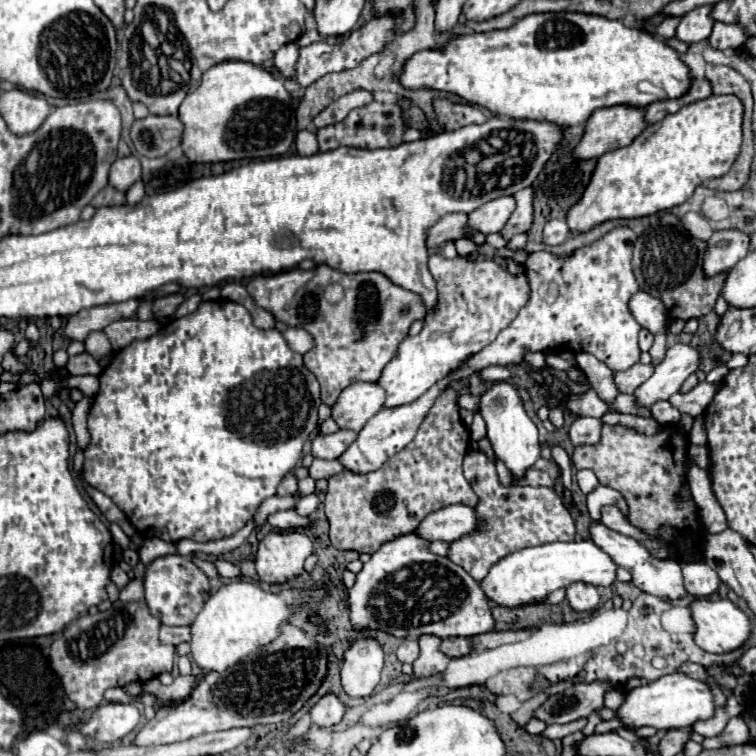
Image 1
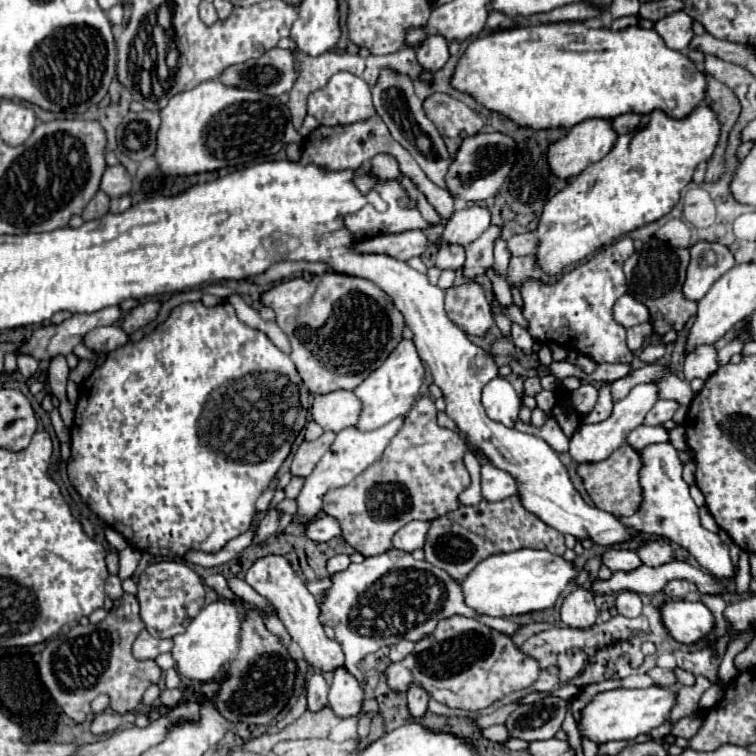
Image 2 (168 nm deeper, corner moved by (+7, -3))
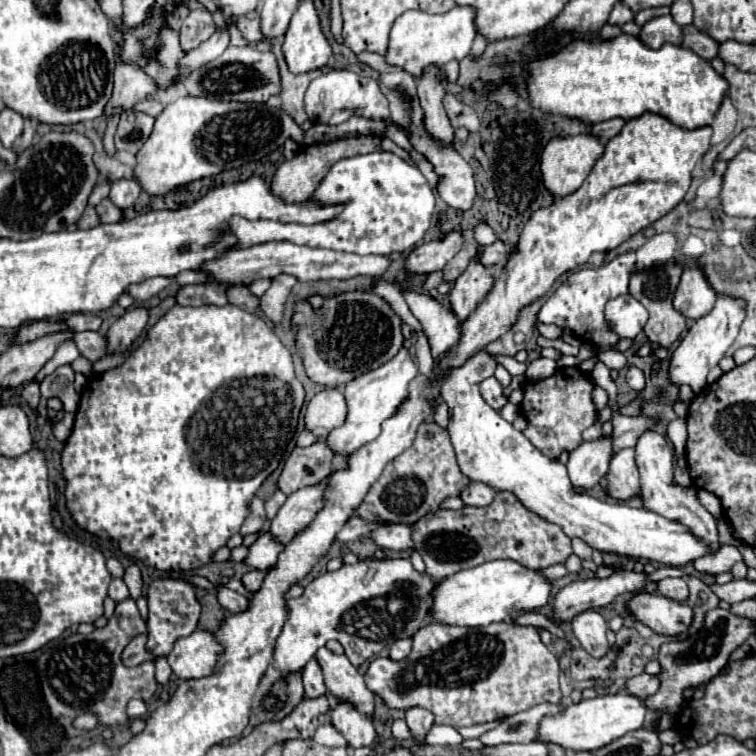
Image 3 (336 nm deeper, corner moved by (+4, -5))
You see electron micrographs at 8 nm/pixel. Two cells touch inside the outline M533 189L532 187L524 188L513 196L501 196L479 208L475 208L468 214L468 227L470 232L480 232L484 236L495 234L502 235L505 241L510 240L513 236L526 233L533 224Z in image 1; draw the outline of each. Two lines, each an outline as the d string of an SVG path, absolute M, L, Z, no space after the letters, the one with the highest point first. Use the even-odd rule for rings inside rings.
M524 188L514 194L516 209L512 212L507 224L500 230L500 234L505 241L513 236L526 233L533 224L533 189Z
M501 196L468 214L468 227L470 232L480 232L484 236L499 233L507 224L512 212L516 209L513 196Z

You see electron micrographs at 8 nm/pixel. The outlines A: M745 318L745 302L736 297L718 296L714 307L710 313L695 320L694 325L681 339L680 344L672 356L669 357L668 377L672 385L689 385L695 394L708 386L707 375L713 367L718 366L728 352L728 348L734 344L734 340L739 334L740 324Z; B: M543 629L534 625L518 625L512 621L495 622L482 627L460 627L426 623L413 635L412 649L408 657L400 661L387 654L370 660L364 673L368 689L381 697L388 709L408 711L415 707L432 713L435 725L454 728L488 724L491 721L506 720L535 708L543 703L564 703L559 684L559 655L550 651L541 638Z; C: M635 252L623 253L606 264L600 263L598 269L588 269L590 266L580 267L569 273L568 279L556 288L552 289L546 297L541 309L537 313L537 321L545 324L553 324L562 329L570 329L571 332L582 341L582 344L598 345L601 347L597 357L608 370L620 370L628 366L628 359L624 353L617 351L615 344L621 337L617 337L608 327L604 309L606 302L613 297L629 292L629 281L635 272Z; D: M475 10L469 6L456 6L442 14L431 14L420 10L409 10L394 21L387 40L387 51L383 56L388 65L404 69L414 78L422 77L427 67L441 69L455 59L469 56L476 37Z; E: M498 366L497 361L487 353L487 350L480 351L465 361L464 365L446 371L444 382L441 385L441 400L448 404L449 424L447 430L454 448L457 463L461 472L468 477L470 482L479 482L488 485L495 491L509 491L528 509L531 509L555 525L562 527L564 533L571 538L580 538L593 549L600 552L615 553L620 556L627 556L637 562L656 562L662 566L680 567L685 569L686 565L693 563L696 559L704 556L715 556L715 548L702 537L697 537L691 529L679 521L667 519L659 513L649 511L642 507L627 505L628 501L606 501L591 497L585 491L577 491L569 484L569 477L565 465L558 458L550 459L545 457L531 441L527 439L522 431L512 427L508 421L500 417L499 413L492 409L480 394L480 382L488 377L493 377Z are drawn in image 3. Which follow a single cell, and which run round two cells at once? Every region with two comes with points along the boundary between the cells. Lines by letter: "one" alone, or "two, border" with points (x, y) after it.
A: one
B: one
C: one
D: one
E: one

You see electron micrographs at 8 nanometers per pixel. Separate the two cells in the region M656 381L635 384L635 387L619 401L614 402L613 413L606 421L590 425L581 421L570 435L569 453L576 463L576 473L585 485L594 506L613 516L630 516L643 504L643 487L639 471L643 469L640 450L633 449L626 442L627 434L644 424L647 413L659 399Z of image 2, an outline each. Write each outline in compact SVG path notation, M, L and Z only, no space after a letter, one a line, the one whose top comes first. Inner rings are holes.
M656 381L635 384L635 387L619 401L614 402L613 413L606 421L590 425L581 421L575 432L570 435L569 453L575 463L593 463L607 459L618 447L626 442L627 434L637 426L644 424L647 413L659 399L659 387Z
M624 442L613 454L603 461L593 463L576 463L576 473L585 485L594 506L611 513L613 516L630 516L643 504L643 487L641 487L639 471L643 469L640 450L633 449Z

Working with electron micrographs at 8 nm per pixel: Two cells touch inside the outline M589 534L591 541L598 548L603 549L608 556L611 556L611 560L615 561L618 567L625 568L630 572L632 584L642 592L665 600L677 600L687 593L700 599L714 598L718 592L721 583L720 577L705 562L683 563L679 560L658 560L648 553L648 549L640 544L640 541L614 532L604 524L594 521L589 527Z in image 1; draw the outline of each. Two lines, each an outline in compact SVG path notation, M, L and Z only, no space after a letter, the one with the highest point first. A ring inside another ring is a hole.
M592 521L589 527L591 541L611 556L618 567L625 568L630 572L632 584L642 592L652 594L665 600L677 600L685 596L684 579L682 577L681 562L679 560L658 560L648 553L648 549L634 538L626 537L614 530L607 528L602 523Z
M681 562L681 570L686 593L700 599L716 596L721 580L707 563Z

